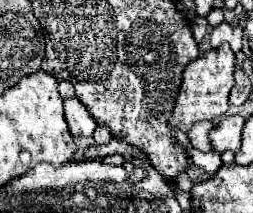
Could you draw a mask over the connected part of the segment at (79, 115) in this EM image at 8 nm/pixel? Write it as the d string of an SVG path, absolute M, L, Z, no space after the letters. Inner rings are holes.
M77 98L65 100L65 120L73 136L91 138L93 130L97 128L97 122L93 120L93 116L89 116L89 110L85 110Z

